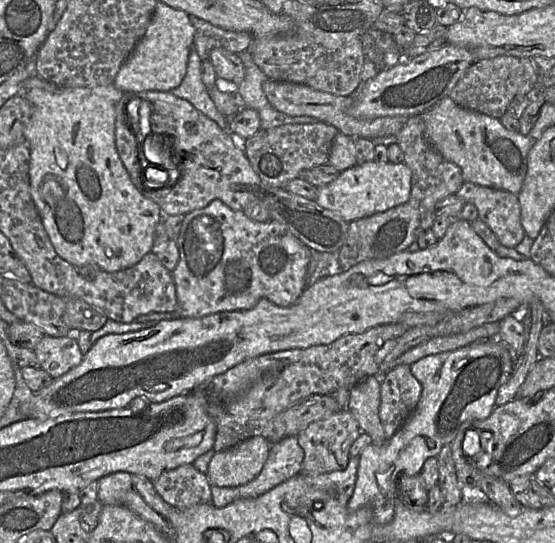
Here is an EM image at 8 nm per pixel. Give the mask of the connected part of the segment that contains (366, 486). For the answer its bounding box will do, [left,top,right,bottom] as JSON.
[348,339,514,524]

